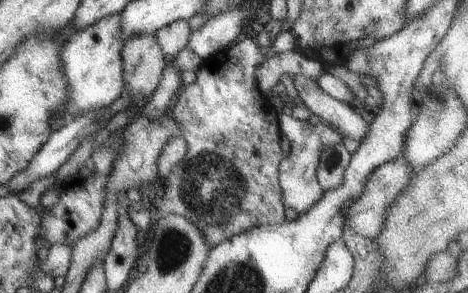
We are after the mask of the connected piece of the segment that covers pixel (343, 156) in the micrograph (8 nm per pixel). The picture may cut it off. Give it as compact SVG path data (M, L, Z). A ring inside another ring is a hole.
M344 144L326 146L321 153L317 178L325 191L336 189L345 180L344 172L350 163L352 154Z

